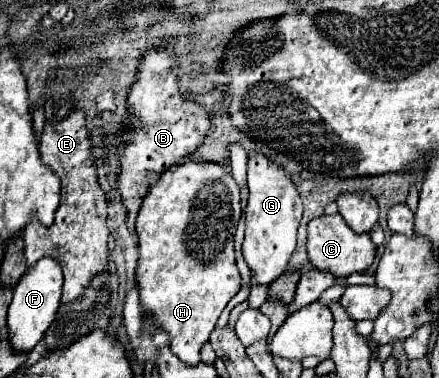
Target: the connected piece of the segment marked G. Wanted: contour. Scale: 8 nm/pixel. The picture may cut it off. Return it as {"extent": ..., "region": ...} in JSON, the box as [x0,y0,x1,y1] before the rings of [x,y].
{"extent":[242,153,302,285],"region":[[[262,153],[248,155],[248,205],[246,205],[246,233],[242,243],[242,255],[254,277],[262,285],[270,285],[288,269],[288,261],[296,249],[296,231],[302,219],[302,201],[290,181],[276,163],[268,161]]]}

